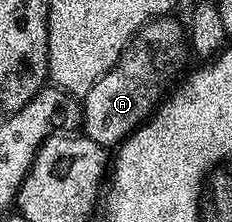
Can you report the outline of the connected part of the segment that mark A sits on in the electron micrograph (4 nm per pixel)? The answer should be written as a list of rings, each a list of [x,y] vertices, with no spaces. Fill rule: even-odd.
[[[165,16],[147,22],[128,41],[114,68],[90,88],[82,100],[82,133],[85,138],[105,148],[116,148],[152,117],[170,87],[181,77],[184,61],[190,58],[185,27],[181,23],[179,26],[174,19]]]

